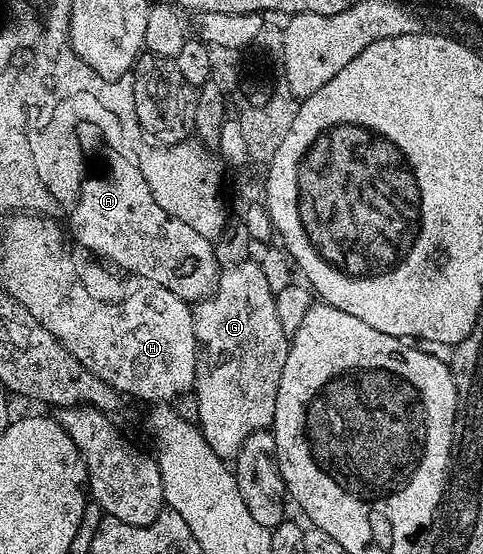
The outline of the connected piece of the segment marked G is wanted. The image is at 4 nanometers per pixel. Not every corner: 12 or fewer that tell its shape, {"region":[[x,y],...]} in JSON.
{"region":[[247,259],[192,308],[210,450],[271,429],[290,338]]}

